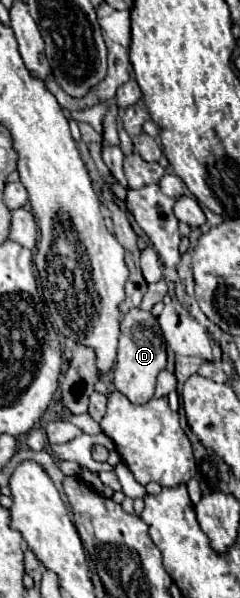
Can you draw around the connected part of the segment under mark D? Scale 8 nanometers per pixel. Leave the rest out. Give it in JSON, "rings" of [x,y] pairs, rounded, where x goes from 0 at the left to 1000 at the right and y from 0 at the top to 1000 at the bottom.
{"rings":[[[567,517],[508,530],[500,537],[500,570],[492,570],[492,597],[475,617],[475,644],[500,657],[517,657],[542,674],[600,677],[642,664],[642,644],[658,624],[692,614],[692,574],[667,560],[650,530],[617,520]]]}

